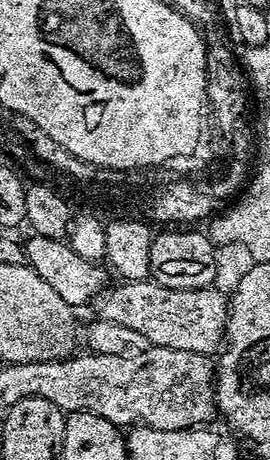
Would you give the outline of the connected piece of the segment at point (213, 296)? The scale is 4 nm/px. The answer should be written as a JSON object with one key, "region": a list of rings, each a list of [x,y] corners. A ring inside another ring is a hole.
{"region":[[[124,281],[116,290],[107,292],[99,302],[99,320],[122,323],[138,335],[146,335],[149,346],[161,345],[178,351],[194,351],[212,355],[216,348],[221,348],[225,340],[230,301],[227,296],[216,290],[207,289],[171,289],[159,285],[157,281]]]}

